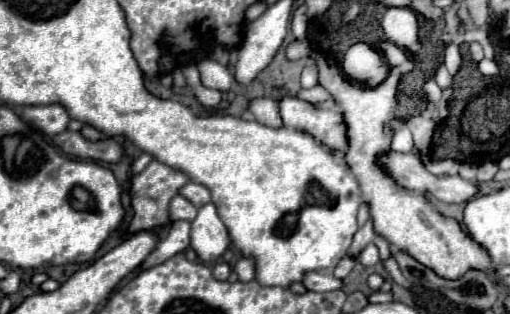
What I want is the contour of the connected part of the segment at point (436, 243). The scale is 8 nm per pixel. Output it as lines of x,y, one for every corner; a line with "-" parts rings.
379,42
375,46
387,58
391,72
389,72
387,80
373,90
367,90
367,88
353,84
347,78
339,76
339,70
335,64
329,64
323,56
317,56
319,70
321,70
319,84
323,84
331,92
331,96
337,100
337,104
343,108
343,116
345,116
345,122
349,128
349,132
347,132
349,150
347,150
345,160
361,184
363,200
369,202
375,232
385,236
391,244
399,246
399,250
407,250
415,260
429,266
443,278
459,278
469,268
493,272
487,252
477,242
473,242
473,238
467,232
463,232
461,226
453,218
443,218
441,214
431,210
431,206
427,204
427,200
423,196
407,194
375,164
375,156
379,152
387,150
391,144
391,136
383,134
383,124
391,118
391,114
395,110
397,84
405,72
413,70
413,64
415,64
415,58
411,54
407,54
403,48
395,46
393,42

